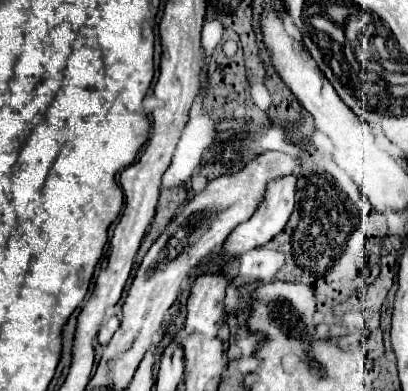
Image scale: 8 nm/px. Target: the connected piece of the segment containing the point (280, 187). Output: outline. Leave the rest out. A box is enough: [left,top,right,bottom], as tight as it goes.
[219,172,299,262]

